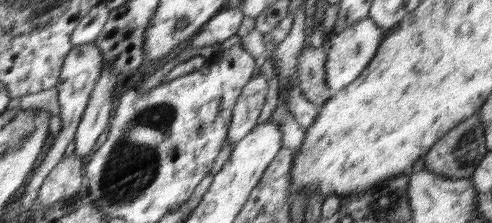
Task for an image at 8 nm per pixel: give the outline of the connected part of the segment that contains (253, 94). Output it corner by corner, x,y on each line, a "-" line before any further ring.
258,73
244,87
239,103
235,110
233,127
229,133
229,144
237,146
251,131
255,129
261,107
265,103
267,81
265,75

